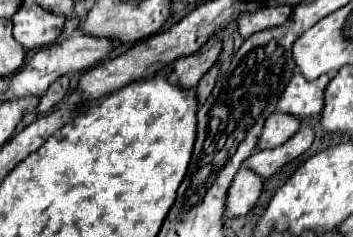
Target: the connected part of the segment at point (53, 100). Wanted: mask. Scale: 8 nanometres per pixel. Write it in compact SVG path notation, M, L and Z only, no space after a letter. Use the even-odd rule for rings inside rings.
M63 76L63 78L59 78L57 82L53 82L49 86L49 90L45 92L45 96L39 100L37 110L43 112L43 114L47 114L53 106L57 106L67 96L67 92L69 92L69 78Z

